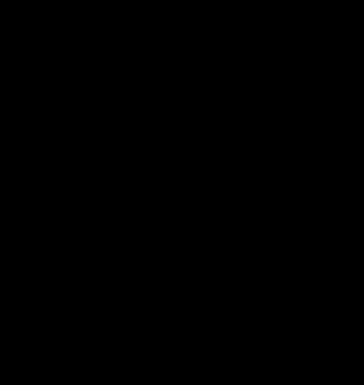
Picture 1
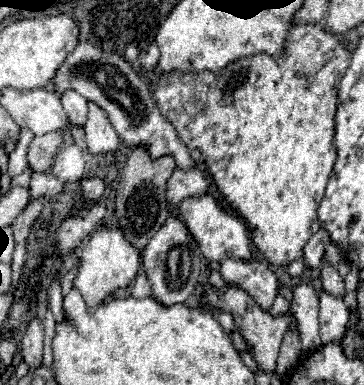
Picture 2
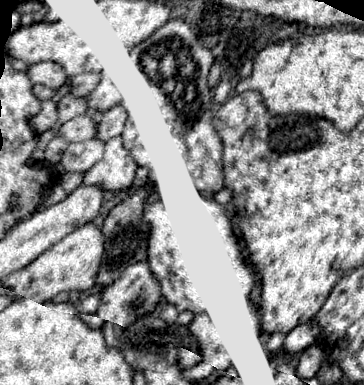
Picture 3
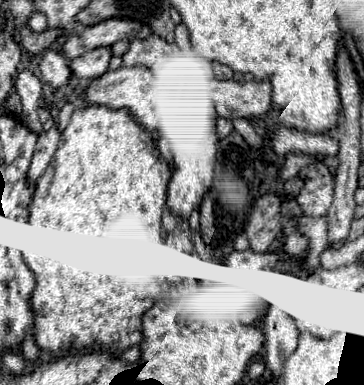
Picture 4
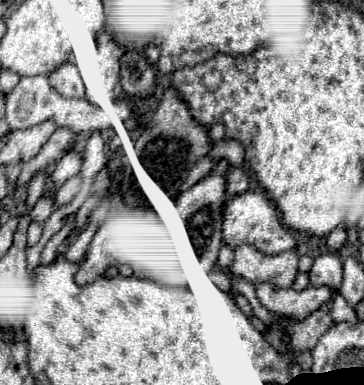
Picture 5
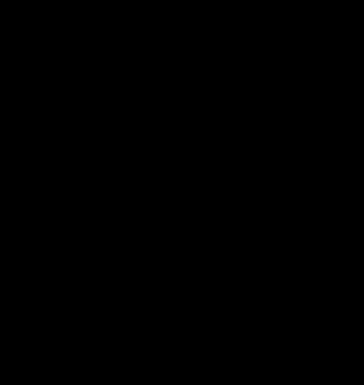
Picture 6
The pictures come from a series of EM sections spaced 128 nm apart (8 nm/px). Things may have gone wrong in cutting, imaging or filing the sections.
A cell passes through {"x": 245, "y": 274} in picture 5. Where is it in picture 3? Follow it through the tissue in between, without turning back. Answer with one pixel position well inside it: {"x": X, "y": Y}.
{"x": 209, "y": 333}

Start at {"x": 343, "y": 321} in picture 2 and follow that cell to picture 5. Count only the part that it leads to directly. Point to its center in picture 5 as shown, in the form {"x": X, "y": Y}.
{"x": 356, "y": 280}

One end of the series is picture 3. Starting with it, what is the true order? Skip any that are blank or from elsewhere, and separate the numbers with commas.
3, 2, 5, 4

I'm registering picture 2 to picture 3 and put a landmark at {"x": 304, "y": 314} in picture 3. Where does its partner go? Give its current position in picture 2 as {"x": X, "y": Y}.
{"x": 302, "y": 238}

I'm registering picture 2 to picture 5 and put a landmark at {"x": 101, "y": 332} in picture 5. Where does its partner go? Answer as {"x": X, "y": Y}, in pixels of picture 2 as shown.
{"x": 100, "y": 344}

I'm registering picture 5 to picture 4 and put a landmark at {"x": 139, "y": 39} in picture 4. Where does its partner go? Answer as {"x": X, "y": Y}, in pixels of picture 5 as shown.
{"x": 277, "y": 286}

